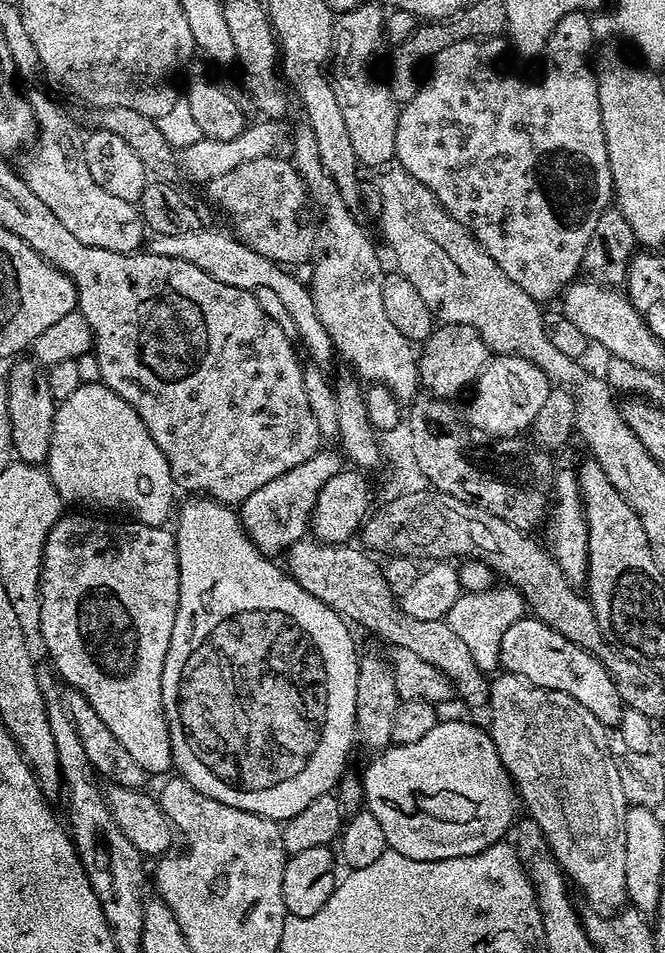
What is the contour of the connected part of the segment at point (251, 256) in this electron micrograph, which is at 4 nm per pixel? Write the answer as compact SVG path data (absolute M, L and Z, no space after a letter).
M199 228L186 234L176 235L158 235L154 234L148 242L149 251L156 254L162 254L164 257L182 258L183 261L190 262L191 265L198 266L206 274L210 274L212 278L218 279L218 282L223 282L228 286L236 286L238 289L246 289L252 291L258 286L269 287L274 291L274 294L281 299L286 316L289 316L291 322L294 324L298 334L310 354L309 359L319 365L321 369L327 369L331 360L334 360L334 349L330 342L329 335L326 334L325 327L322 326L321 320L317 316L317 311L314 307L314 300L309 290L309 287L304 285L292 275L288 274L287 269L281 265L274 263L272 260L265 258L257 251L250 250L248 246L236 239L229 233L216 232L214 230L206 230L206 228Z

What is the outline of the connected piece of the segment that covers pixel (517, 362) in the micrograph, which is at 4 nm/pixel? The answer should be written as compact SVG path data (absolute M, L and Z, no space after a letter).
M493 355L474 385L476 393L472 396L471 423L484 424L488 438L521 435L525 430L531 429L534 414L542 410L546 394L550 394L552 390L553 385L546 374L542 374L542 370L534 366L534 362L526 362L526 358L517 356Z

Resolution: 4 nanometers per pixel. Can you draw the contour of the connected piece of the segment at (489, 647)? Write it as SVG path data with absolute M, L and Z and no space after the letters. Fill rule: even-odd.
M493 586L487 592L464 592L456 599L446 617L454 634L458 634L462 642L466 642L471 657L474 658L474 662L478 662L485 674L495 673L501 667L502 634L506 634L506 630L514 626L514 622L523 620L526 616L526 605L520 591L511 586L503 587Z

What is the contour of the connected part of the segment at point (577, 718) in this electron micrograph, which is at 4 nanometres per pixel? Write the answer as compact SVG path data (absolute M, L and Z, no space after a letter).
M507 670L495 679L488 689L486 731L492 737L498 758L502 758L502 766L512 775L523 807L524 804L528 807L527 815L538 822L552 857L563 868L565 877L575 887L577 884L581 894L596 907L593 909L604 914L623 909L628 898L624 819L630 803L623 796L621 779L611 756L609 729L582 702L574 702L570 694L539 688L525 676Z

